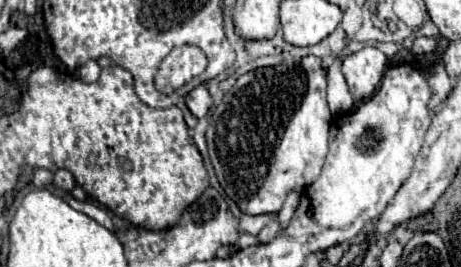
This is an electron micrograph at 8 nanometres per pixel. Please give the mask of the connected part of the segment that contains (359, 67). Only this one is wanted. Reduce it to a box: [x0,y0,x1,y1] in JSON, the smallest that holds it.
[343,47,387,99]

